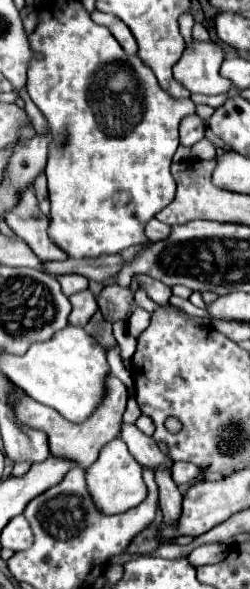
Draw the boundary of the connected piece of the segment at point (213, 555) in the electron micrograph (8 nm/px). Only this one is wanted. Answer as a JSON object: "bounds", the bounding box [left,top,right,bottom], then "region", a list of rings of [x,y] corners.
{"bounds":[188,545,226,565],"region":[[[202,545],[196,547],[188,555],[190,565],[210,565],[210,563],[220,563],[226,557],[226,549],[222,545]]]}

